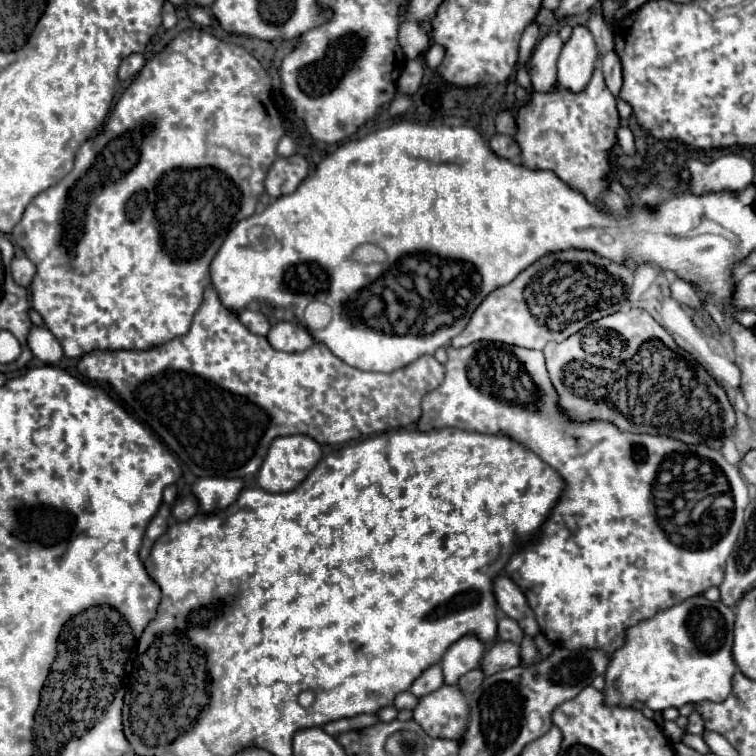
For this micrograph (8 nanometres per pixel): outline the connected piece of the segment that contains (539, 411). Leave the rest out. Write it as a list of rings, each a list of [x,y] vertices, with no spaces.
[[[477,341],[467,347],[447,347],[449,361],[445,363],[445,381],[427,393],[423,397],[423,415],[417,423],[417,431],[431,431],[431,429],[445,429],[445,427],[455,427],[455,429],[465,429],[465,431],[477,431],[485,435],[505,435],[511,437],[515,443],[523,445],[525,449],[533,451],[541,461],[551,465],[561,479],[565,481],[565,489],[561,491],[561,497],[557,499],[555,507],[551,509],[549,517],[541,525],[537,539],[521,545],[521,549],[509,559],[505,565],[505,575],[509,575],[519,589],[525,593],[531,591],[531,595],[525,595],[529,601],[529,607],[533,609],[537,623],[541,627],[541,633],[555,645],[561,645],[565,649],[603,649],[607,655],[611,655],[615,649],[623,645],[623,633],[627,627],[649,619],[657,611],[663,611],[667,607],[673,607],[675,603],[681,603],[683,599],[689,599],[693,595],[705,593],[709,587],[719,587],[723,581],[723,567],[733,551],[733,545],[737,541],[741,523],[743,523],[743,511],[749,503],[749,493],[747,485],[739,473],[739,469],[731,463],[725,461],[725,457],[707,445],[687,445],[679,439],[671,439],[665,435],[647,435],[647,433],[629,433],[617,429],[611,421],[573,421],[559,405],[559,395],[549,379],[547,367],[545,367],[545,357],[543,351],[533,351],[533,349],[523,349],[515,345],[505,345],[505,343],[493,343],[493,341]]]

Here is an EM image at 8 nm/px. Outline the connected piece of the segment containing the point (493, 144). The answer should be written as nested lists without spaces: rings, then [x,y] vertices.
[[[493,135],[493,139],[489,141],[489,147],[495,155],[505,157],[509,161],[517,161],[519,157],[519,147],[511,135]]]

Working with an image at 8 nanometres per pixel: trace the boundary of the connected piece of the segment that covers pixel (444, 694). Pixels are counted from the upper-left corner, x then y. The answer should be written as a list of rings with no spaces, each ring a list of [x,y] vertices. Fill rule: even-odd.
[[[455,685],[423,695],[413,709],[413,719],[429,737],[461,739],[467,729],[467,699]]]

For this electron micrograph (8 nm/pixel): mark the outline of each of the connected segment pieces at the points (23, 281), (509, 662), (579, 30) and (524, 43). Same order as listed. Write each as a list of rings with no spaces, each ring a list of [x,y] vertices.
[[[15,257],[11,263],[11,273],[13,273],[15,283],[19,283],[21,287],[29,287],[35,275],[35,265],[27,257]]]
[[[497,641],[483,655],[479,669],[485,675],[495,675],[503,669],[511,669],[511,667],[517,667],[517,665],[519,665],[519,645]]]
[[[577,25],[571,39],[563,45],[559,63],[557,63],[557,83],[559,87],[579,93],[587,87],[589,75],[597,65],[597,49],[593,35],[587,27]]]
[[[531,23],[527,27],[527,31],[523,33],[521,37],[521,47],[519,47],[519,63],[525,63],[527,57],[533,53],[535,45],[539,41],[539,25],[537,23]]]

